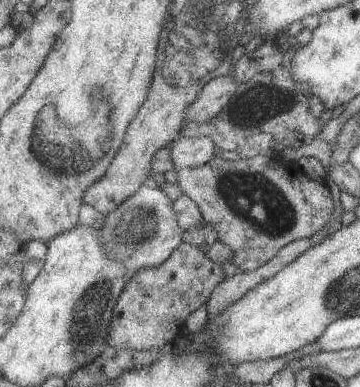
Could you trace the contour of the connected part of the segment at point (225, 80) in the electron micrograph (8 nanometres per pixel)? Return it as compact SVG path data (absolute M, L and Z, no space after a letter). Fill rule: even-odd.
M229 74L211 78L186 107L185 121L203 123L217 115L235 93L236 81Z

